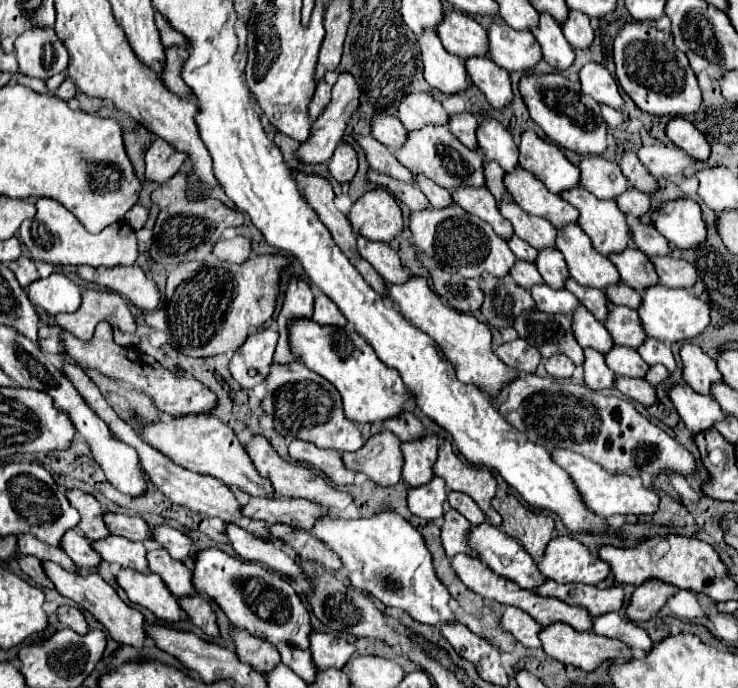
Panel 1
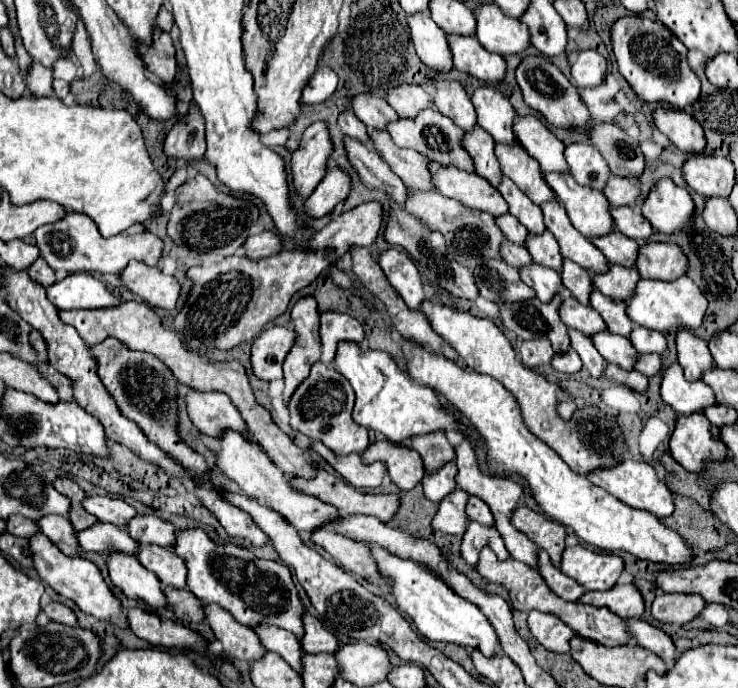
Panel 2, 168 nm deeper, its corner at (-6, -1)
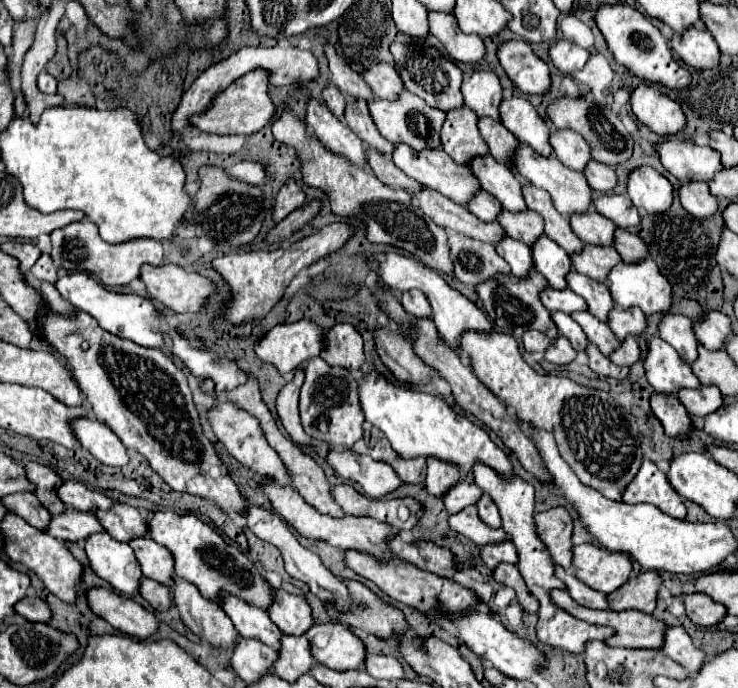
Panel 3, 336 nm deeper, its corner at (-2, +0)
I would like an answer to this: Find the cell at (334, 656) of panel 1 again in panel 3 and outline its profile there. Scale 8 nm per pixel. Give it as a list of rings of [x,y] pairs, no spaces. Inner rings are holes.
[[[282,589],[276,591],[276,601],[270,609],[270,619],[280,627],[282,633],[294,637],[306,635],[306,631],[314,625],[312,609],[306,599],[290,595]]]

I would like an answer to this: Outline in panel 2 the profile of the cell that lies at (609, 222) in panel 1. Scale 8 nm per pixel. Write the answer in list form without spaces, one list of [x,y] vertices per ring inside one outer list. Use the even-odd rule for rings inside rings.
[[[568,172],[544,174],[544,180],[548,182],[556,198],[564,204],[574,228],[580,230],[586,238],[604,236],[612,232],[614,224],[608,214],[610,204],[600,190],[580,186]]]

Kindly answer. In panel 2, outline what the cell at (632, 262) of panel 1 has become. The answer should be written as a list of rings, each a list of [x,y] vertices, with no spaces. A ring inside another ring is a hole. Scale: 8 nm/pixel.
[[[612,230],[612,232],[608,232],[606,236],[600,236],[600,238],[590,238],[590,242],[612,264],[622,264],[622,266],[628,266],[628,268],[636,264],[638,242],[636,240],[630,240],[628,236],[620,234],[618,230]]]

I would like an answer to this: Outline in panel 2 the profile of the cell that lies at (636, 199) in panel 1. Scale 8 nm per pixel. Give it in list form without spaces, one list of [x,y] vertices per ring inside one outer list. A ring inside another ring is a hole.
[[[612,174],[602,192],[612,206],[632,206],[640,194],[640,184],[634,178],[620,178]]]

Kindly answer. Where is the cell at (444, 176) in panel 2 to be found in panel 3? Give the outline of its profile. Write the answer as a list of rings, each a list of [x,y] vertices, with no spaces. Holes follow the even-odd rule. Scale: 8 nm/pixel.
[[[396,145],[396,153],[392,155],[392,161],[396,163],[398,169],[402,169],[408,177],[416,179],[422,185],[428,185],[430,189],[442,193],[444,197],[452,199],[454,203],[460,205],[468,205],[468,201],[472,201],[472,197],[482,189],[480,181],[476,181],[474,173],[470,167],[462,167],[456,165],[452,161],[452,157],[448,157],[448,153],[444,153],[442,149],[424,149],[424,151],[414,151],[408,145]]]

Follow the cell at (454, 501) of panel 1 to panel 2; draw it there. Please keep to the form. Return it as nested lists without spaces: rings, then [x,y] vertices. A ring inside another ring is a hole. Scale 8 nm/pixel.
[[[470,496],[470,502],[468,502],[468,518],[474,520],[474,522],[480,522],[484,526],[492,526],[494,524],[494,518],[492,518],[492,512],[488,508],[486,502],[482,502],[478,496]]]

